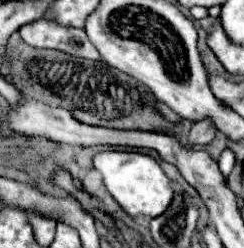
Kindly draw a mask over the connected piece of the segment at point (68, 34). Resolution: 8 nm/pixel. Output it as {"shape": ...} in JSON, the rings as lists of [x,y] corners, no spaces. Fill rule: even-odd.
{"shape":[[[43,18],[21,26],[19,34],[33,48],[55,48],[71,56],[101,60],[97,48],[89,44],[83,28],[61,28],[61,24],[53,24],[53,20]]]}

